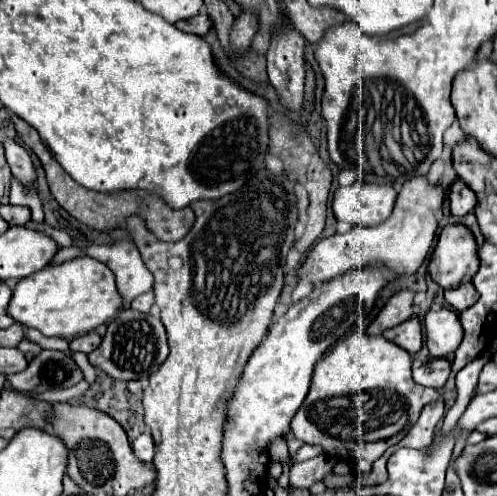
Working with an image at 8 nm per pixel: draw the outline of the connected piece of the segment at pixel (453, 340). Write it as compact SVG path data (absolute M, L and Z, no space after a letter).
M446 307L430 309L424 317L426 345L432 357L446 357L454 353L462 341L462 325L458 313Z

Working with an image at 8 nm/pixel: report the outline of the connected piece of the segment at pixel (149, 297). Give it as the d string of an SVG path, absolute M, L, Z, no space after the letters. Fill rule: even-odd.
M144 293L144 295L136 297L136 299L130 303L130 309L136 309L136 311L140 311L140 313L148 313L152 305L154 305L154 295L152 295L152 293Z

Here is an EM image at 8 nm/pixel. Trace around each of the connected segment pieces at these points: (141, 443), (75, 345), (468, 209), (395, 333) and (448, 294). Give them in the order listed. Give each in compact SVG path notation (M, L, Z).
M144 431L144 433L142 433L142 435L132 443L132 447L134 447L136 457L140 457L140 459L142 459L142 461L146 461L146 463L152 463L156 449L154 449L152 435L150 435L148 431Z
M92 331L92 333L86 333L86 335L80 335L80 337L72 339L72 341L70 341L70 349L72 349L72 351L90 353L90 351L94 351L94 349L100 345L100 341L102 341L102 337Z
M456 181L450 189L450 211L454 217L464 217L474 211L476 207L476 193L464 185L462 181Z
M412 317L410 321L404 321L400 325L396 325L396 329L388 329L384 333L384 337L392 343L396 343L398 347L406 349L410 355L418 353L422 347L422 331L420 331L420 323L416 317Z
M472 283L460 285L456 289L448 289L448 291L444 291L444 297L456 311L464 311L478 301L478 293L476 293Z

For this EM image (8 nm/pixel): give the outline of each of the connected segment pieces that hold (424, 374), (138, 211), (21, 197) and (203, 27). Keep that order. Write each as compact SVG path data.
M430 359L426 365L414 369L414 381L422 387L442 389L446 379L450 375L450 363L448 359Z
M12 115L12 121L16 125L16 131L20 135L20 139L36 153L36 157L42 161L42 167L46 171L46 181L48 181L48 187L50 187L50 193L54 195L54 199L60 203L60 207L64 207L74 219L78 219L80 223L96 229L96 231L112 231L116 229L122 221L130 219L132 215L136 217L142 217L148 231L152 231L158 239L162 241L178 241L180 237L184 237L190 227L194 225L194 213L190 207L184 207L184 209L170 209L164 201L160 201L158 197L146 193L146 191L122 191L122 193L96 193L96 191L90 191L90 189L84 189L82 185L78 185L76 181L72 181L72 177L68 177L68 173L64 173L64 169L60 167L60 163L54 161L50 149L40 141L38 133L34 127L30 127L26 121L22 121L20 117Z
M12 177L12 183L10 183L10 203L26 203L32 209L32 221L38 221L38 223L44 221L42 203L36 197L36 191L34 191L32 183L24 185L16 177Z
M200 13L200 15L192 17L192 19L178 21L178 23L176 23L176 27L178 27L180 31L186 31L186 33L194 33L194 35L204 37L204 35L214 27L214 23L212 23L212 19L210 19L208 15Z

